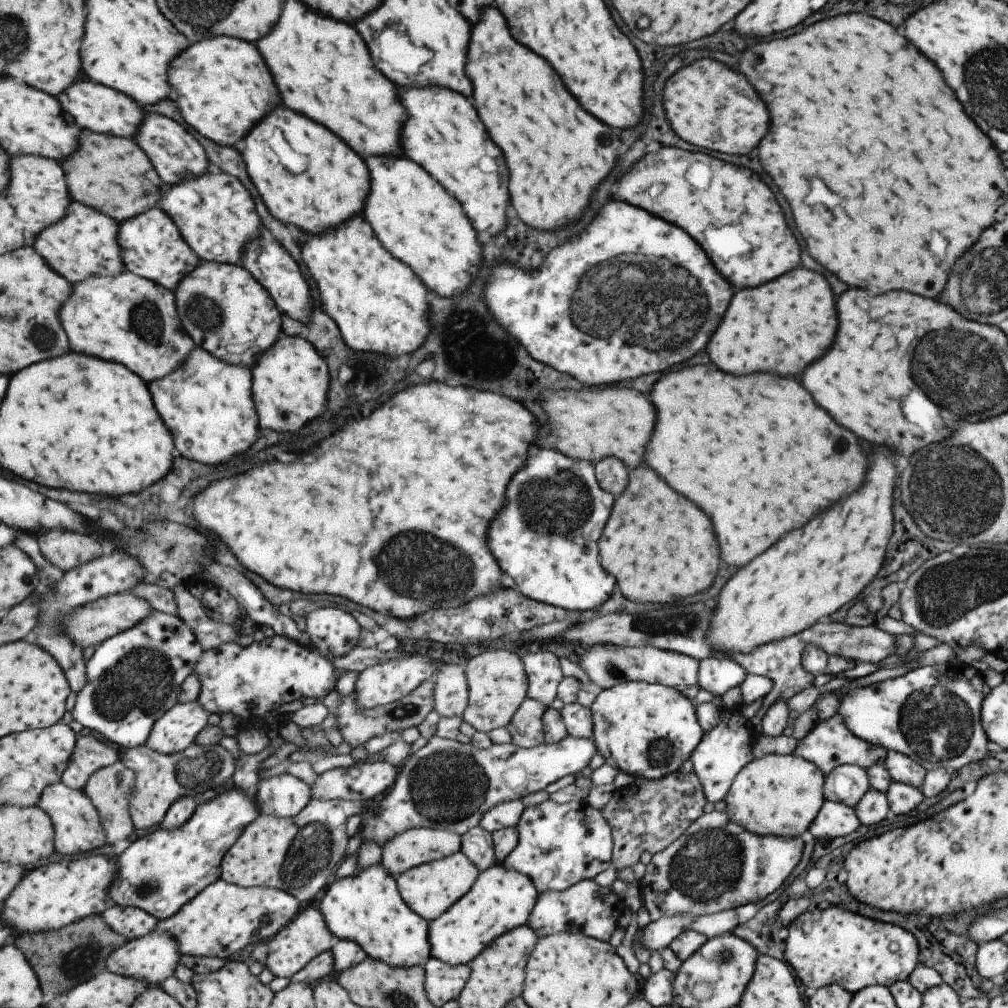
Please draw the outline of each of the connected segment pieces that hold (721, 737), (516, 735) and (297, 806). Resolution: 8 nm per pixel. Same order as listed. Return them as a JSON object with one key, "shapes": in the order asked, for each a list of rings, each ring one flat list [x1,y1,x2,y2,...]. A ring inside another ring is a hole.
{"shapes":[[[739,707,722,708,718,723,702,733,699,744,689,755,692,771,697,775,707,802,719,802,726,795,733,777,754,759,752,745,754,733,751,722,743,717]],[[525,698,520,708,506,724,510,742,517,747,531,748,544,742,543,714,546,707,533,699]],[[273,775,261,781,255,798,261,813,293,818,311,802,312,788,297,776]]]}

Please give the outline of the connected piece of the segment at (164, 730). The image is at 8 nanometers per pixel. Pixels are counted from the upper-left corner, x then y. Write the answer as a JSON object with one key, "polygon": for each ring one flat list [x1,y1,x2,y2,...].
{"polygon":[[198,701,177,703,157,720,145,745,166,755,183,752,207,727,209,715]]}

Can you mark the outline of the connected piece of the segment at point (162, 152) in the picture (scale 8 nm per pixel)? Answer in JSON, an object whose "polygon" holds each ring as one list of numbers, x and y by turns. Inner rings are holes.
{"polygon":[[148,112,135,140,149,155,156,172,168,185,178,185,184,180,197,178,211,172,214,167,208,152,195,133,190,133,180,122,159,113]]}

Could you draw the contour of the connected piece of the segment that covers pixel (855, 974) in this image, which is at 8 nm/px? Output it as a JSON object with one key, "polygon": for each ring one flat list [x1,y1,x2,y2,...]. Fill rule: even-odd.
{"polygon":[[833,904,831,907,818,911,814,908,801,913,787,926,788,935,785,939,784,958,787,964,795,970,795,976,805,986,808,992,827,985,837,985,848,993,856,993,871,985,888,987,897,981,905,981,918,963,919,946,916,938,909,932,901,930,901,926,893,926,866,916,845,910],[897,943,897,950,891,952,889,944]]}

